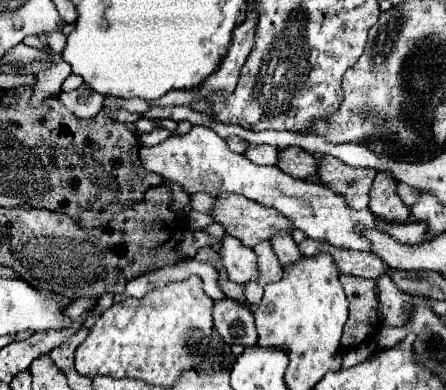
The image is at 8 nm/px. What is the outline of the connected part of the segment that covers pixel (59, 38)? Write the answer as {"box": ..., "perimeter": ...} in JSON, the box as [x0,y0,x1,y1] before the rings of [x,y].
{"box":[45,31,65,53],"perimeter":[[[61,31],[45,33],[45,43],[51,47],[51,51],[61,53],[61,51],[63,51],[63,47],[65,47],[65,33],[61,33]]]}

